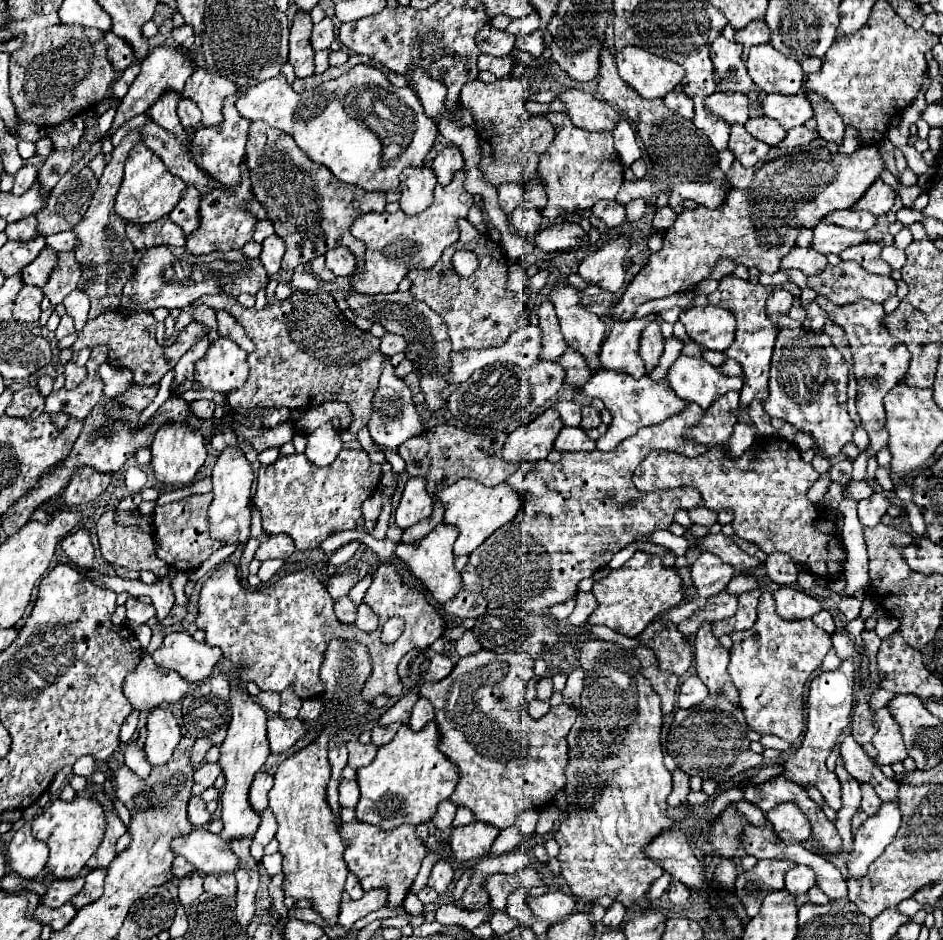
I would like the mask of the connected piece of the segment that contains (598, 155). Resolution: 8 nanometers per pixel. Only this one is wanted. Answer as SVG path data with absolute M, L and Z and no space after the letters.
M550 112L550 122L555 126L555 139L539 159L539 175L545 181L549 201L542 210L547 218L564 213L591 209L601 199L615 199L623 183L623 165L613 147L611 133L593 133L575 127L566 113Z

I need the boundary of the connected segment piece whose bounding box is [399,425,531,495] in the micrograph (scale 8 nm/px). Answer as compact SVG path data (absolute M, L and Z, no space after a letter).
M437 425L429 431L423 431L417 437L407 439L399 447L399 455L407 463L407 471L411 477L427 477L427 491L431 495L437 495L443 487L453 485L455 481L463 477L477 479L483 485L499 485L503 483L511 473L515 473L521 465L531 469L531 463L509 463L503 459L501 449L507 439L507 433L489 433L489 435L475 435L461 431L451 425Z

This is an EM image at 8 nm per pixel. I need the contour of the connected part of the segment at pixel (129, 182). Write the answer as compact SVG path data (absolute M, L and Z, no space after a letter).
M138 143L129 153L129 159L125 165L125 177L115 201L115 211L125 221L153 223L173 211L173 207L181 201L185 189L187 185L179 181L175 175L171 175L165 163L155 153L151 153L151 149L143 143Z

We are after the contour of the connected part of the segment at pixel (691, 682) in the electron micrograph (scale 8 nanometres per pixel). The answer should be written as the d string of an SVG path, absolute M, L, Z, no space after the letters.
M691 675L683 681L683 685L679 687L679 697L677 703L679 707L693 707L699 705L699 701L703 701L709 695L709 689L703 685L703 681L699 681L697 675Z

